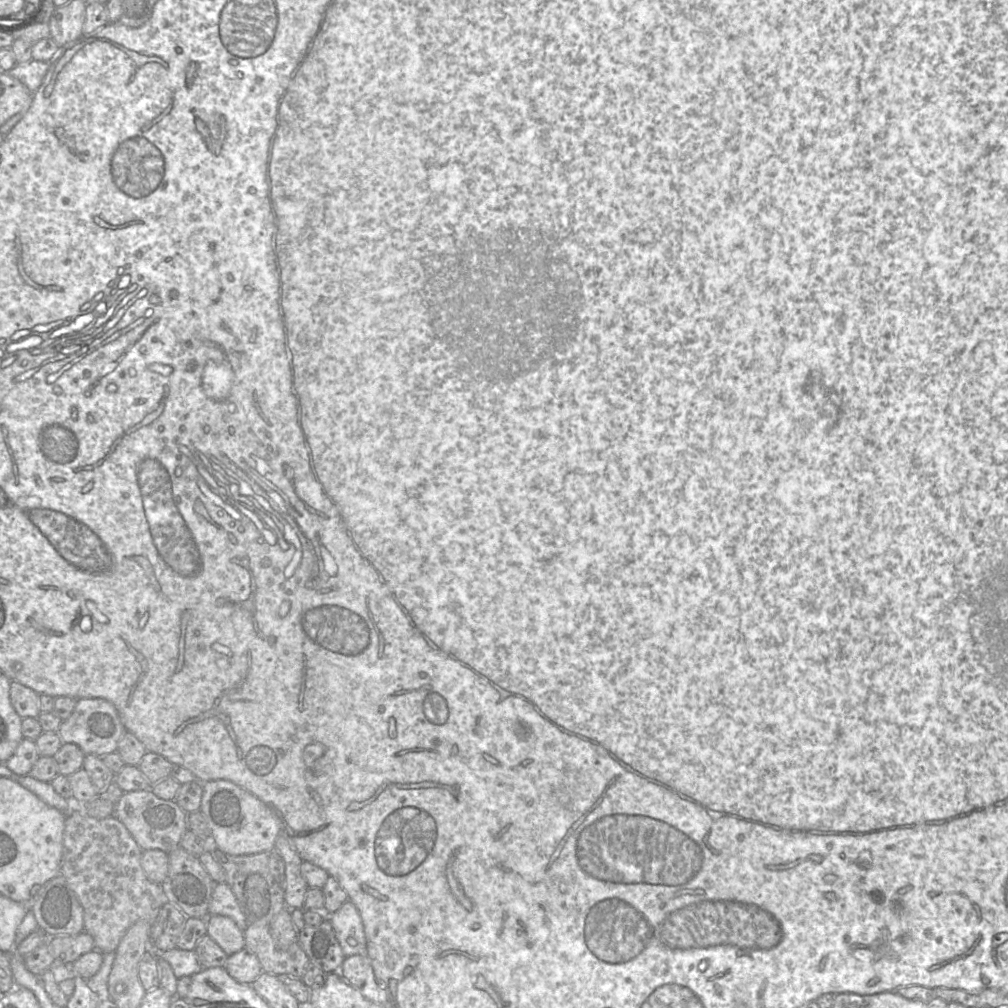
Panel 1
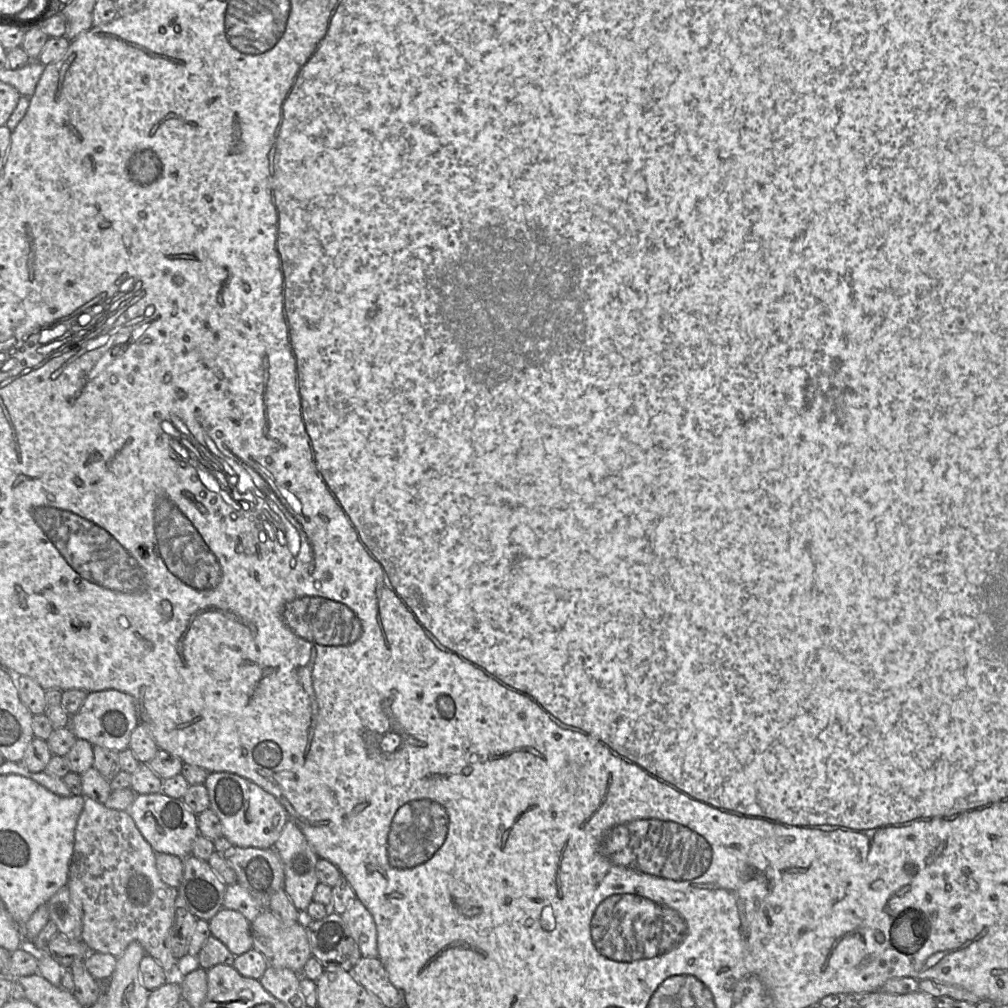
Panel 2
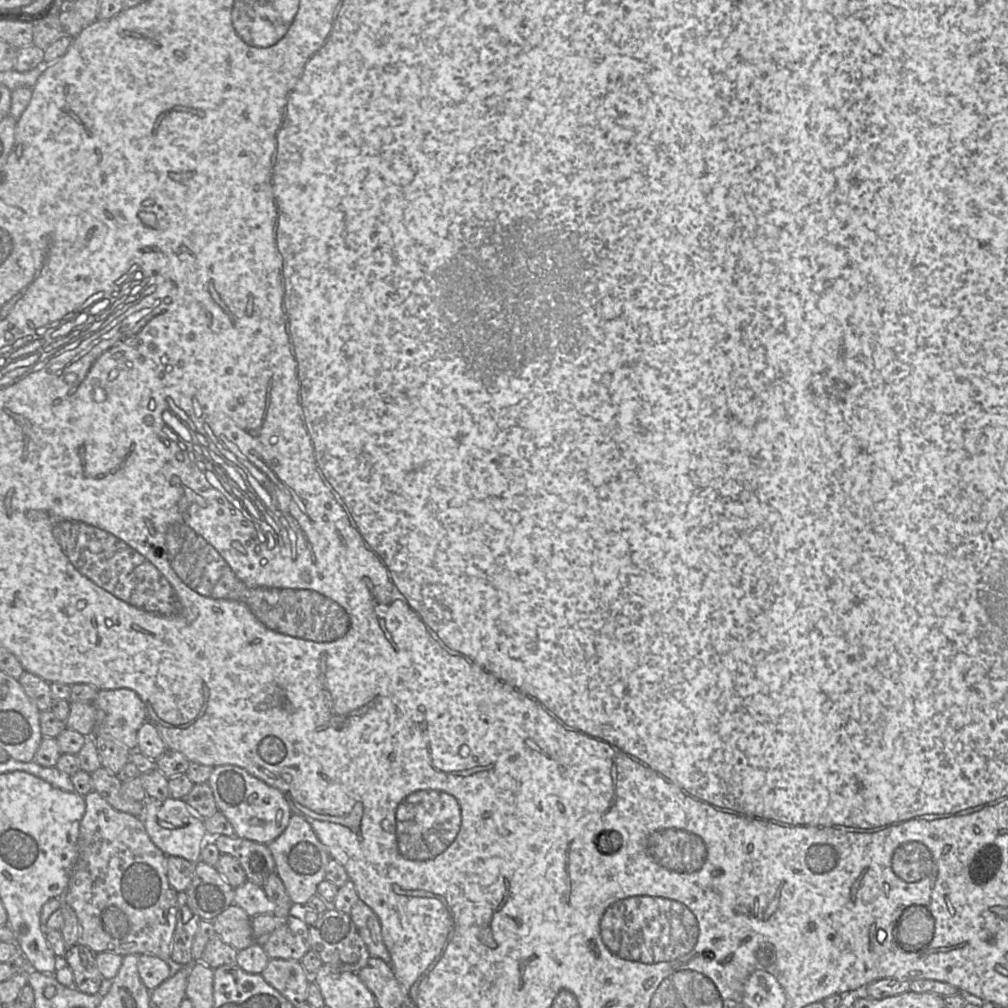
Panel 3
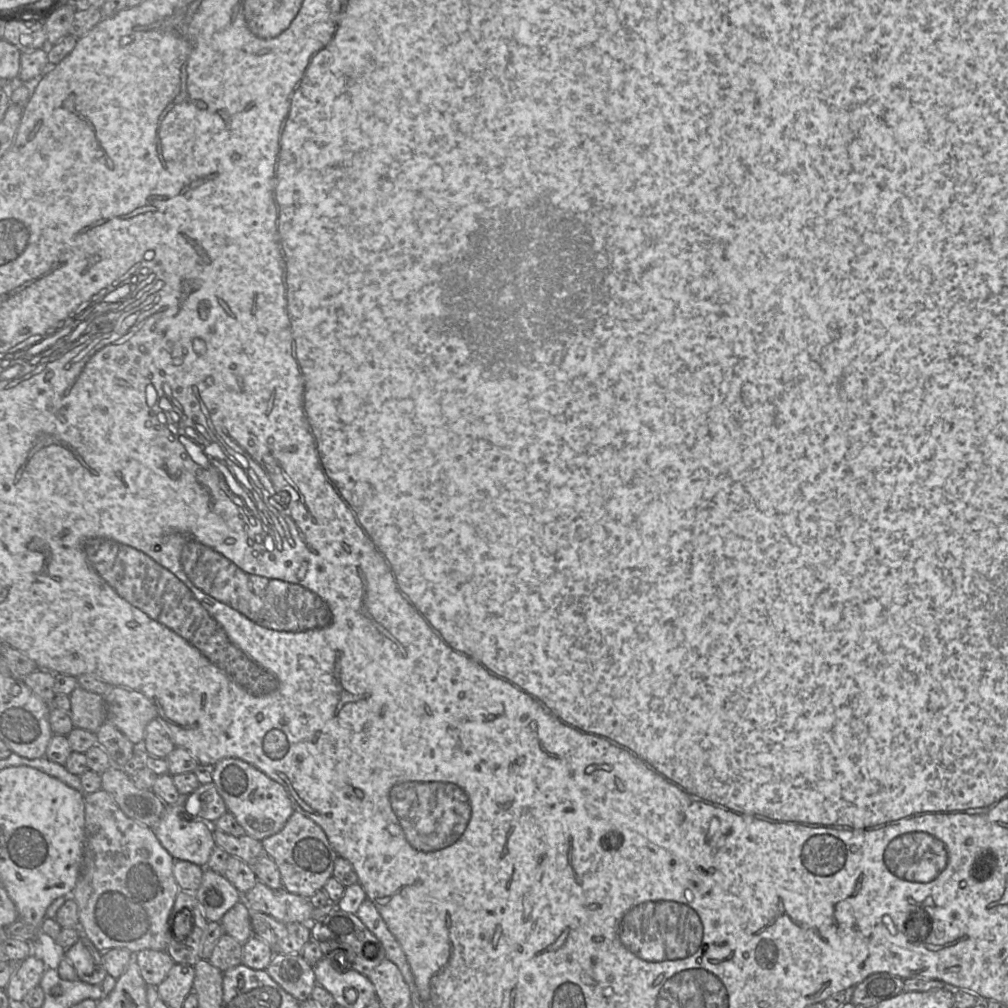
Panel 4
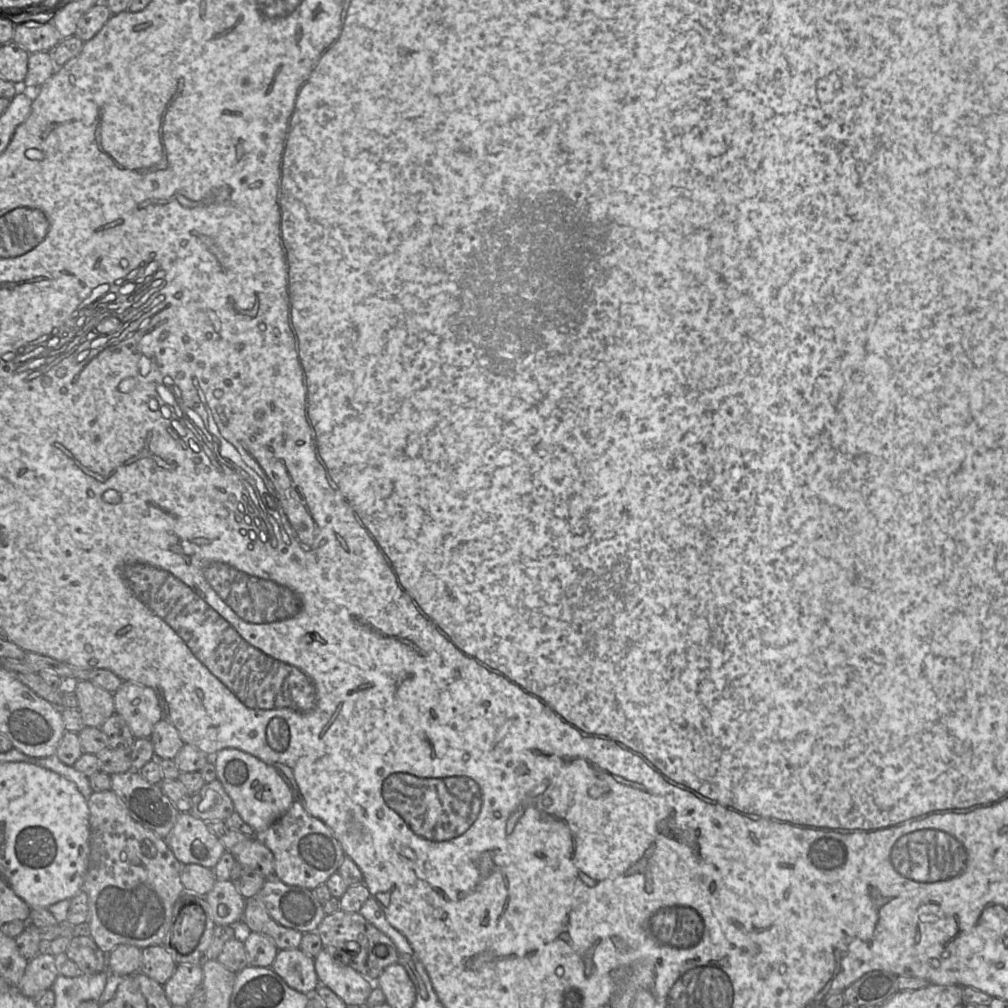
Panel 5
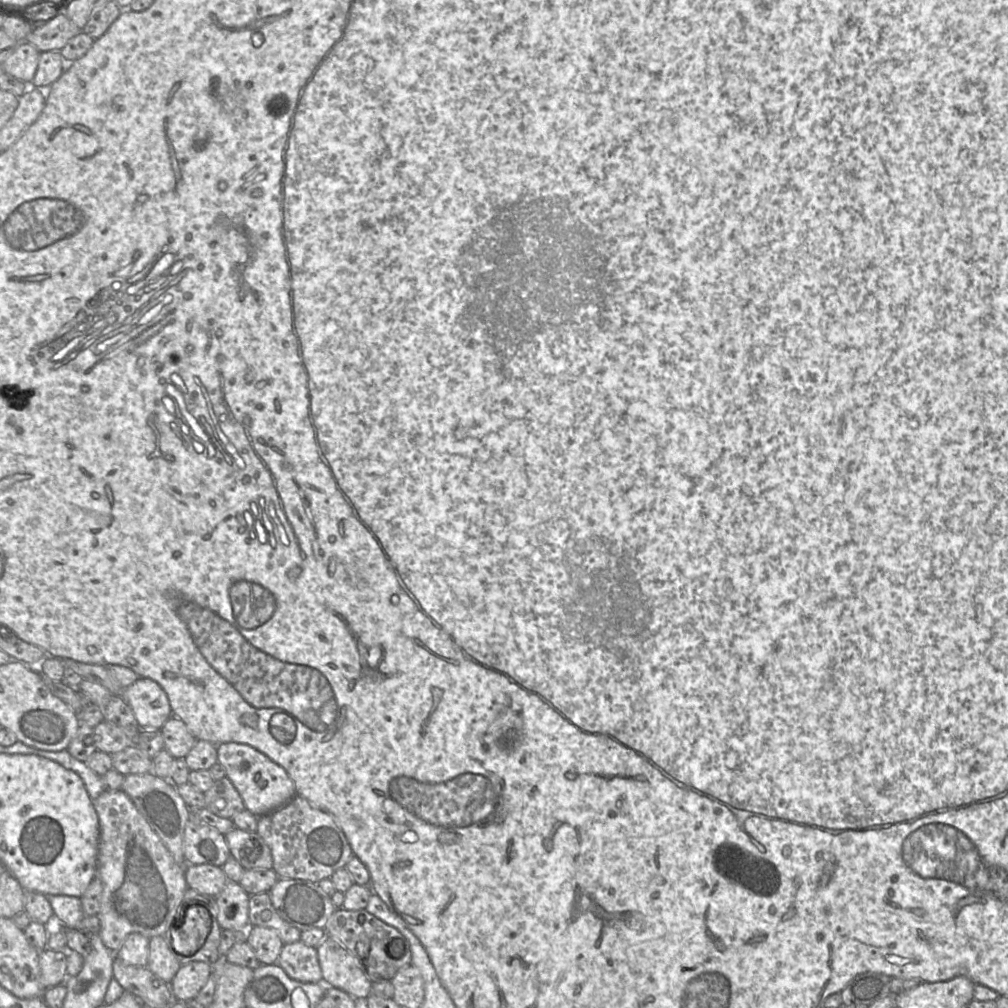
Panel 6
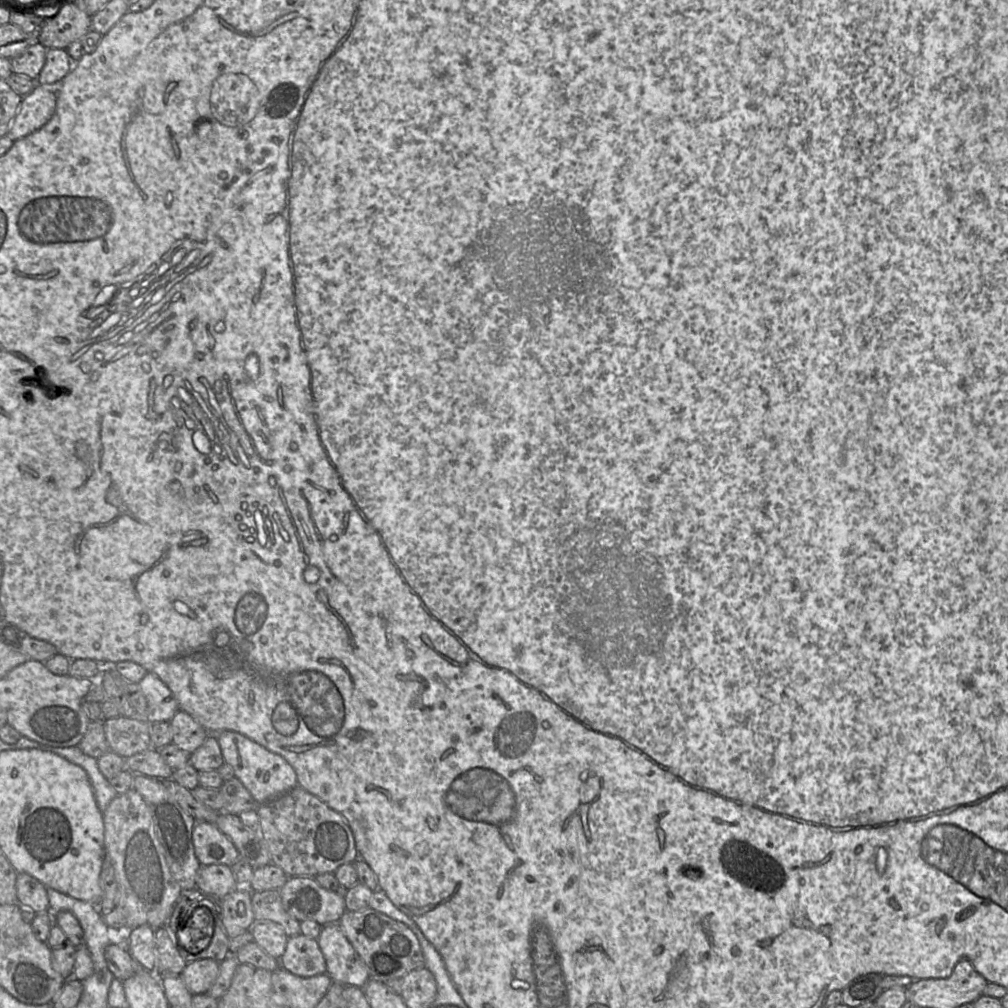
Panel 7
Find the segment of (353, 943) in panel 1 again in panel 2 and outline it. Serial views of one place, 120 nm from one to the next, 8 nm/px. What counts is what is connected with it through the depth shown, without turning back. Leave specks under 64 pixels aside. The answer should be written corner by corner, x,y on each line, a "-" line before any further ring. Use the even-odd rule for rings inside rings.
356,897
340,915
357,943
361,956
378,957
376,925
363,903

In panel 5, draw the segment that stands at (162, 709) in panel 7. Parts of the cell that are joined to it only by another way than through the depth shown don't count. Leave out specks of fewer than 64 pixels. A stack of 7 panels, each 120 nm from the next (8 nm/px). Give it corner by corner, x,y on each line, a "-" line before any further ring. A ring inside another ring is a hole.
124,682
113,694
115,713
121,715
136,739
149,738
155,725
162,720
163,712
156,692
146,686
133,682

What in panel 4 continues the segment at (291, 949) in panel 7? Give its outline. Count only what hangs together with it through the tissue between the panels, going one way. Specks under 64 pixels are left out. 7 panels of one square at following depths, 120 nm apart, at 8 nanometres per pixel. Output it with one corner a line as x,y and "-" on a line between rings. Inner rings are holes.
274,954
268,967
268,975
299,1002
311,998
316,978
301,954

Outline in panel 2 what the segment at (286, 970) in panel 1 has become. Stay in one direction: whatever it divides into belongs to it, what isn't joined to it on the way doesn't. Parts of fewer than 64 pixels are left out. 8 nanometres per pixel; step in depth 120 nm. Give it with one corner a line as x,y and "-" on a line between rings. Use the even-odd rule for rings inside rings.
263,910
251,923
253,948
259,951
271,967
287,968
302,974
307,960
312,956
306,928
296,922
287,925
271,911

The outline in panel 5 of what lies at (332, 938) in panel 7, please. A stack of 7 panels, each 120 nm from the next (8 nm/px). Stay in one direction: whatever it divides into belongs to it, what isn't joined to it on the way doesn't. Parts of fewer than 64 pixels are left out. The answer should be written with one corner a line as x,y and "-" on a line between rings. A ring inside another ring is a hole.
322,948
315,956
314,967
319,985
330,988
347,1006
365,1007
366,1000
374,988
372,981
350,965
338,964
327,948

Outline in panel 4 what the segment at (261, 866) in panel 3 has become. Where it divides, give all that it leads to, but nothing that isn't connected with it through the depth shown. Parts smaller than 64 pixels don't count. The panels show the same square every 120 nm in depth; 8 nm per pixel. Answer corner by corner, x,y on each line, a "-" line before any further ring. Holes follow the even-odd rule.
214,829
213,837
218,847
223,848
230,856
243,860
252,868
263,855
267,854
261,841
248,835
235,837

